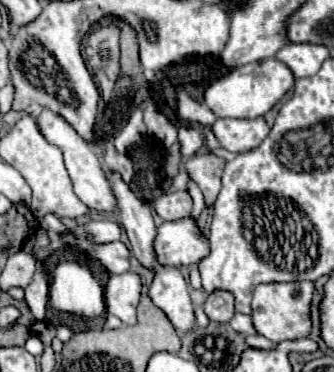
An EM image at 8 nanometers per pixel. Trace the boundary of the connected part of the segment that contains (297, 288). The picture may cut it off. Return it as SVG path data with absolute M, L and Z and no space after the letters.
M292 281L292 283L262 283L254 291L252 321L260 335L274 343L304 339L312 331L312 299L316 293L314 281Z

